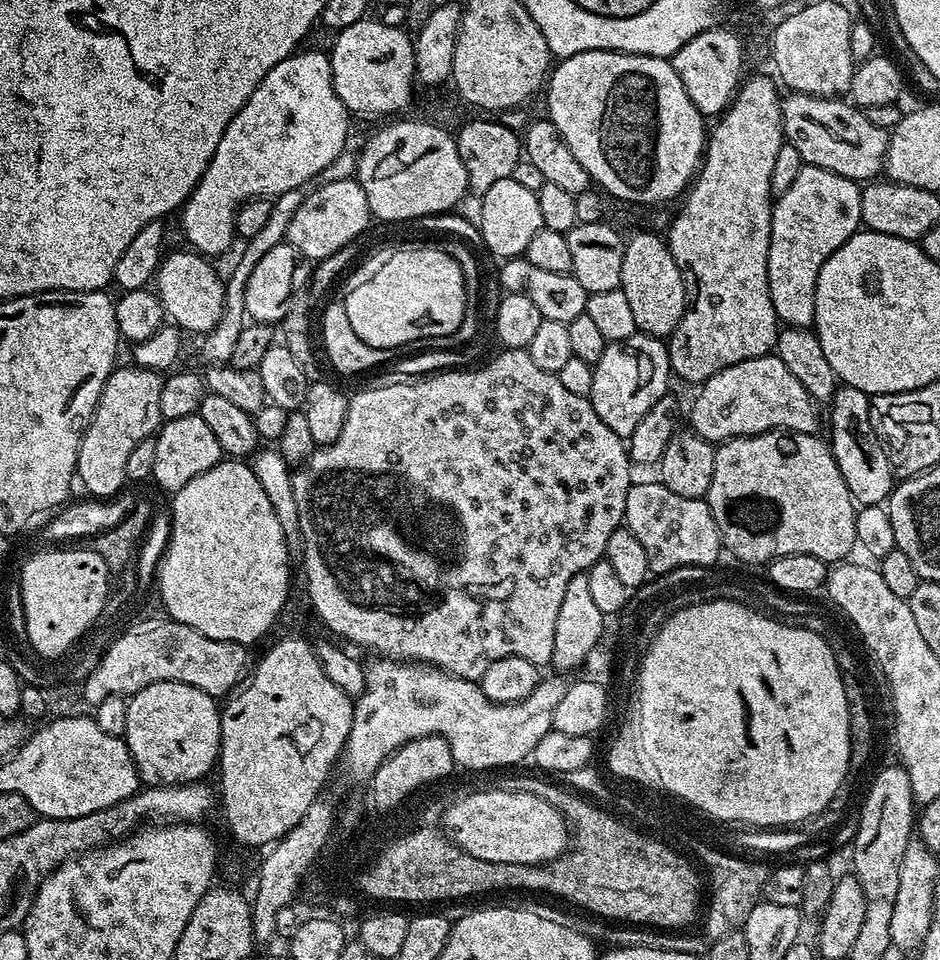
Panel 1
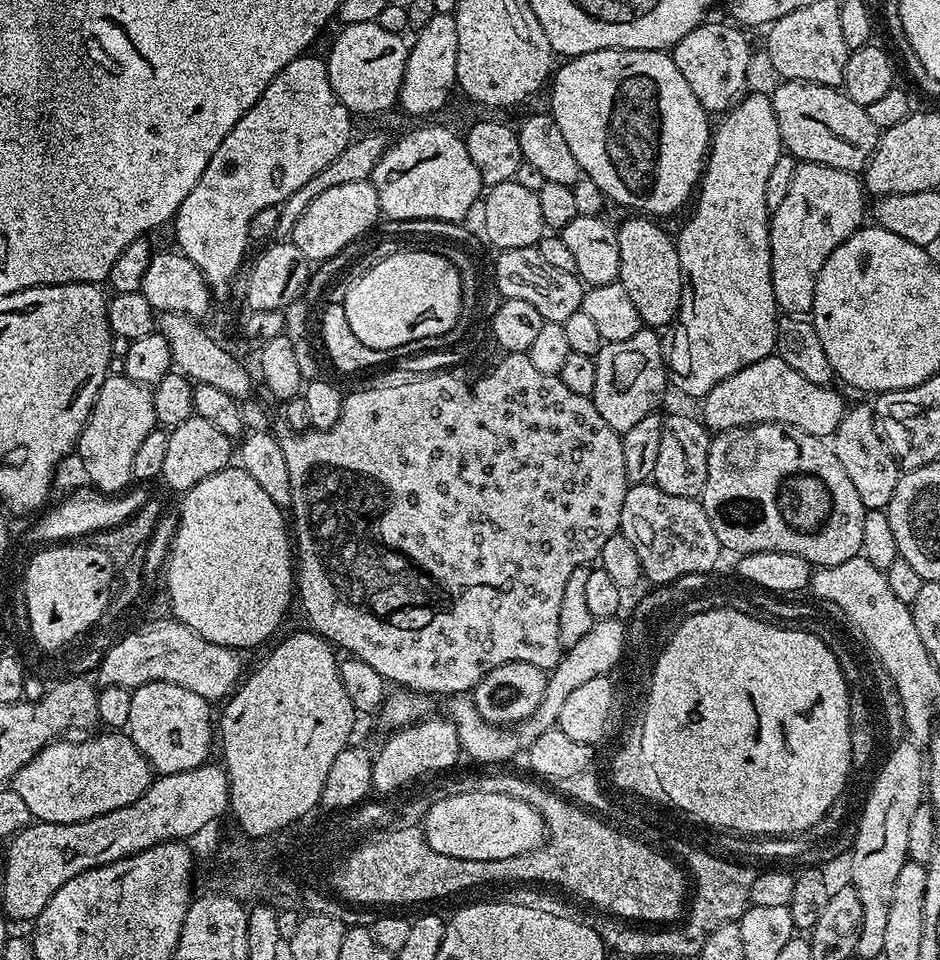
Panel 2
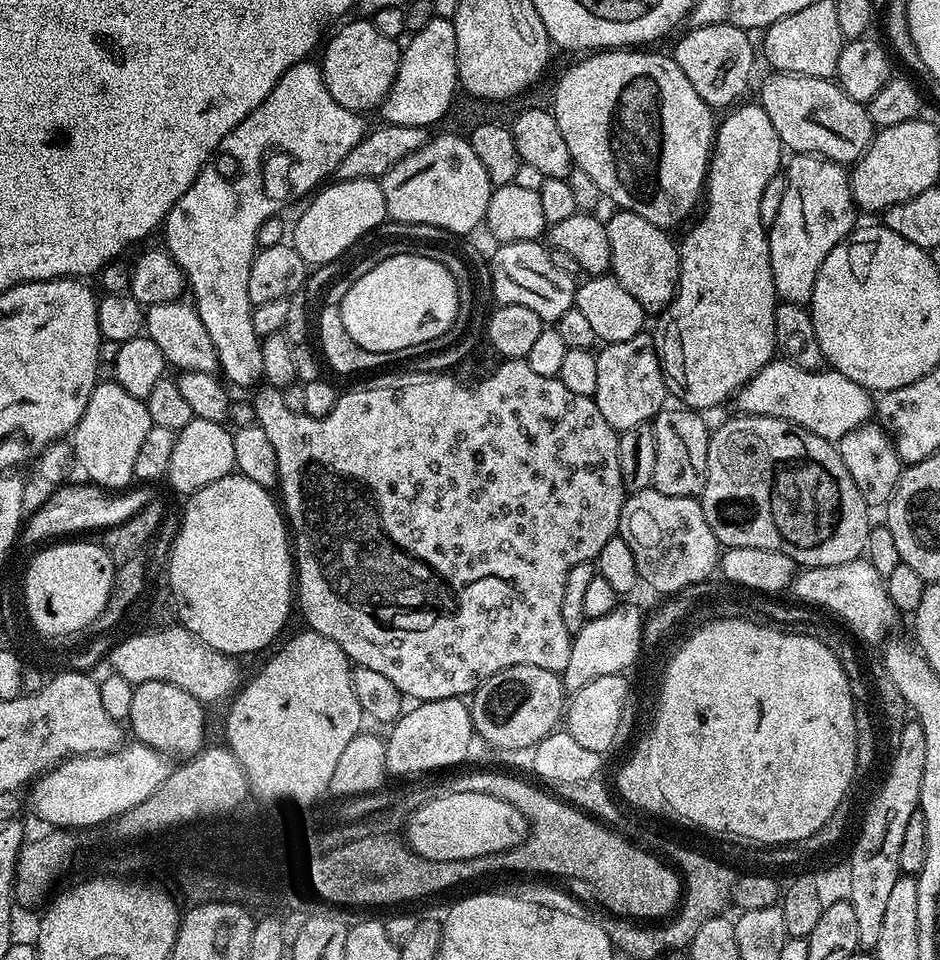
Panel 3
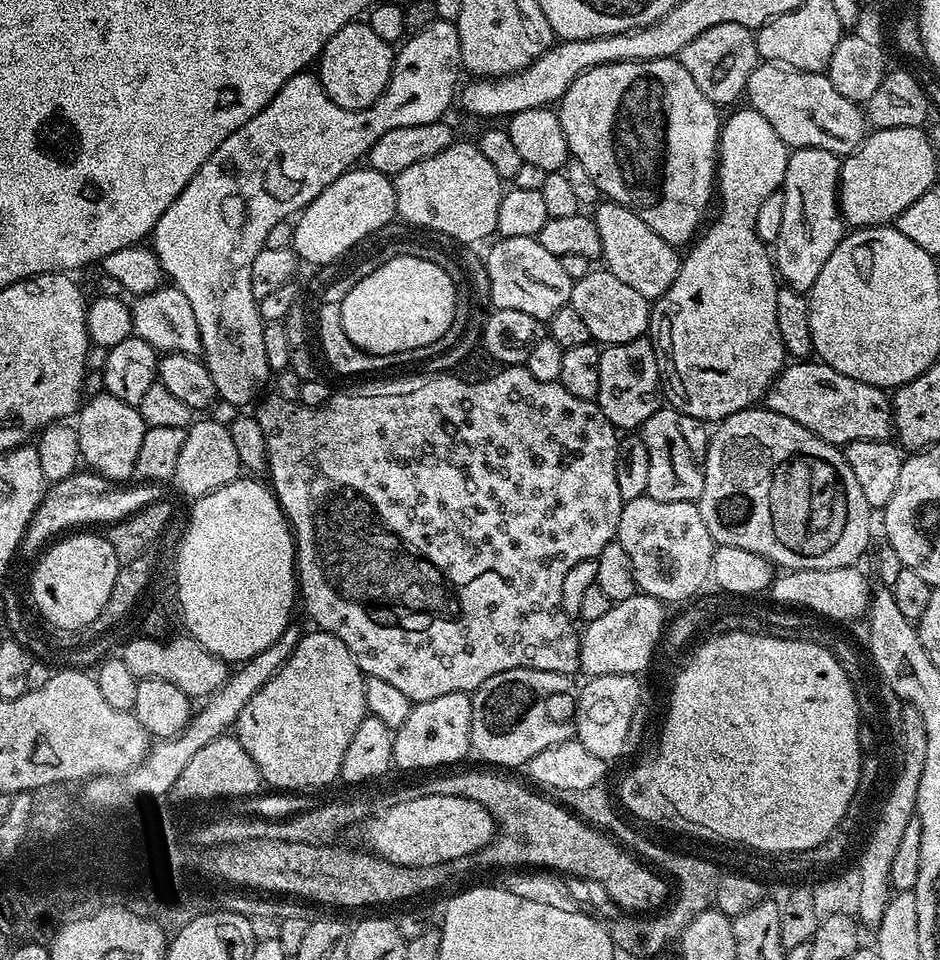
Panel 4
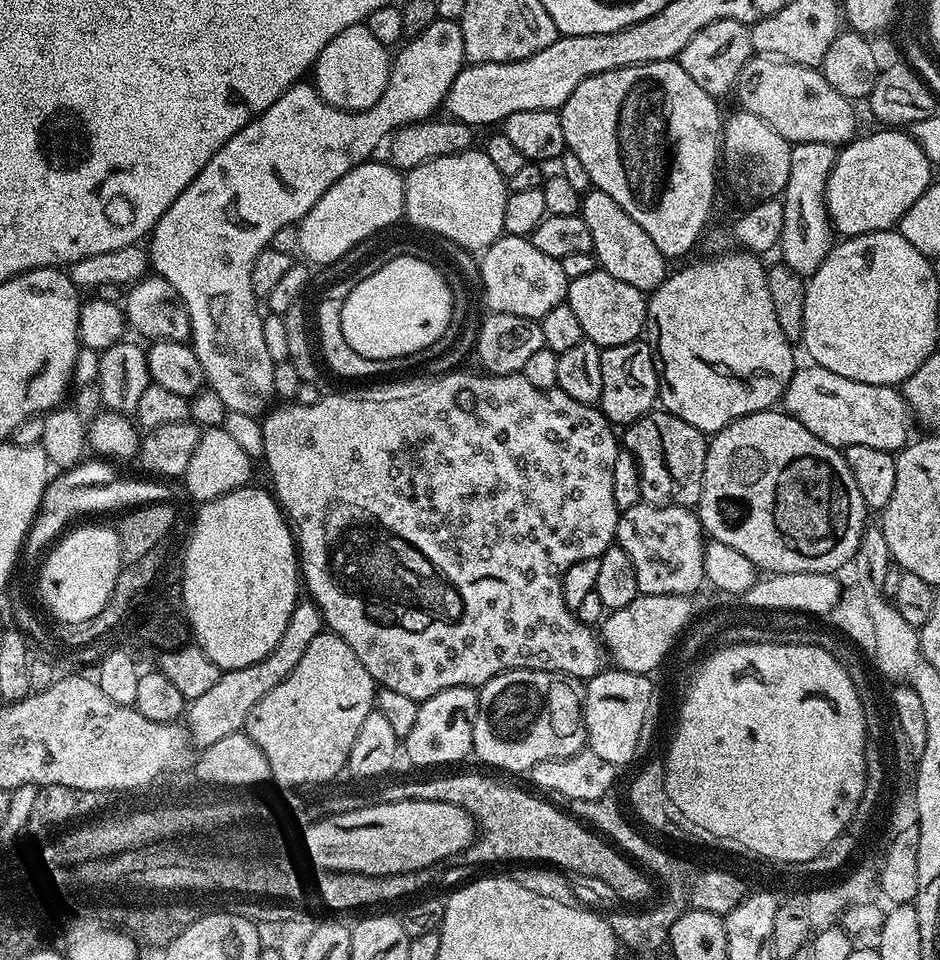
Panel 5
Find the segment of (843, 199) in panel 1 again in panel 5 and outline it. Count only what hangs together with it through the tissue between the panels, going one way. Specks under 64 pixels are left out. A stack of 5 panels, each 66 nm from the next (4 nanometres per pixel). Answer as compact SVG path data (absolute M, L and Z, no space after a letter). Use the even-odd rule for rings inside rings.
M802 142L792 145L790 178L782 193L784 225L778 245L782 264L803 278L812 276L834 247L834 229L828 218L826 182L836 161L837 149L826 142Z

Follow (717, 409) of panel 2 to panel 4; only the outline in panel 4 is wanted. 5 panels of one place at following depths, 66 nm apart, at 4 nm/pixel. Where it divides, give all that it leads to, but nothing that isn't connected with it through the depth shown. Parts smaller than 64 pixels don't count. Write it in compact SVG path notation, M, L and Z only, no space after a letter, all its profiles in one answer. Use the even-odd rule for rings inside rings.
M792 362L777 374L766 393L766 406L782 418L794 418L827 444L847 446L855 440L888 440L893 435L889 393L866 382L846 378L828 364Z

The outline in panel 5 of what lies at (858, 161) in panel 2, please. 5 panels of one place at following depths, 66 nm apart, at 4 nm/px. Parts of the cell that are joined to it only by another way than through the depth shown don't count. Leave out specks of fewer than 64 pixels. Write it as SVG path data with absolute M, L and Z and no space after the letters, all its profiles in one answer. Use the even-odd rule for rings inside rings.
M753 54L738 74L734 96L740 99L743 111L762 118L766 126L778 130L791 145L826 142L843 146L858 132L853 101L838 94L816 68L791 64L789 60Z

